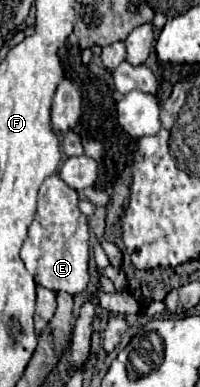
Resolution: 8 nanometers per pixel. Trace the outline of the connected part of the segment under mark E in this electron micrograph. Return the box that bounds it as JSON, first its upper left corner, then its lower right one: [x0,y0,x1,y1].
[22,174,88,294]

